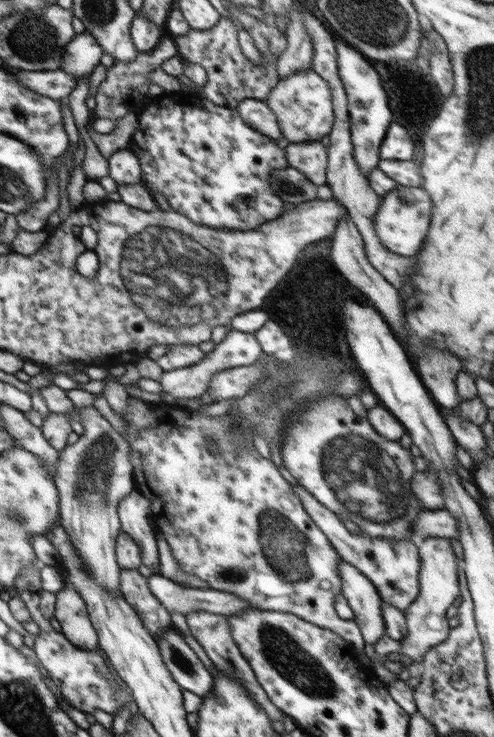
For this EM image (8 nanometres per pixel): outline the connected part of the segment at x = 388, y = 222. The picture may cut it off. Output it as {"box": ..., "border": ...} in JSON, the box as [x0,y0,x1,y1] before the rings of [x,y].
{"box":[374,185,432,256],"border":[[[398,185],[396,190],[392,190],[385,194],[374,219],[374,228],[380,242],[390,252],[400,256],[414,256],[420,251],[423,245],[428,226],[430,226],[430,212],[432,212],[432,204],[428,194],[422,188],[408,188]]]}

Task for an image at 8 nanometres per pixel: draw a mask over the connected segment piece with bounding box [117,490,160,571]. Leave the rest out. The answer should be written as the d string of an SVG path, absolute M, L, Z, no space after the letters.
M133 490L118 505L121 530L127 532L140 547L141 563L154 570L160 564L155 530L151 525L151 502L142 493Z

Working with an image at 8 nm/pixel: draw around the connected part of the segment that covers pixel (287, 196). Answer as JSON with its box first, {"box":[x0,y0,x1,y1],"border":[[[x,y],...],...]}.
{"box":[269,168,317,205],"border":[[[295,168],[273,170],[269,179],[274,194],[277,194],[283,202],[299,205],[317,198],[317,186]]]}

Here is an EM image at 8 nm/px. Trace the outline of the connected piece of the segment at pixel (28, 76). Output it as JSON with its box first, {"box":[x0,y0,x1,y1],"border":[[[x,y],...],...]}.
{"box":[11,69,76,101],"border":[[[11,69],[14,77],[38,94],[59,101],[74,90],[76,80],[63,70],[29,71]]]}

